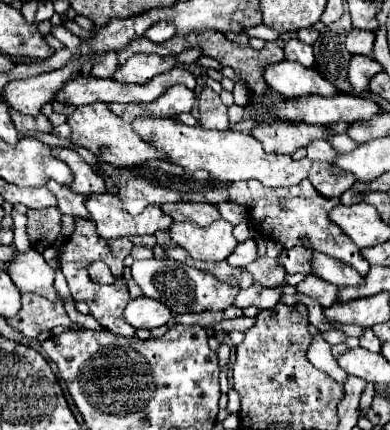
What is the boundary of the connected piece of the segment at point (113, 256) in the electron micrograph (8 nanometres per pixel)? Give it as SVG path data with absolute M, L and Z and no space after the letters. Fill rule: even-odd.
M75 217L75 227L77 229L73 231L73 235L61 247L61 269L63 269L63 275L65 275L71 296L75 301L83 301L89 305L91 315L97 319L97 323L103 329L113 331L117 335L133 337L135 329L129 327L121 315L121 311L125 309L125 305L129 303L131 298L127 287L119 283L119 279L123 275L123 261L127 255L131 255L133 243L129 239L97 239L97 235L89 235L89 231L93 231L93 223L89 223L89 219ZM95 261L103 261L109 265L111 273L115 276L114 283L101 285L89 277L87 267Z

